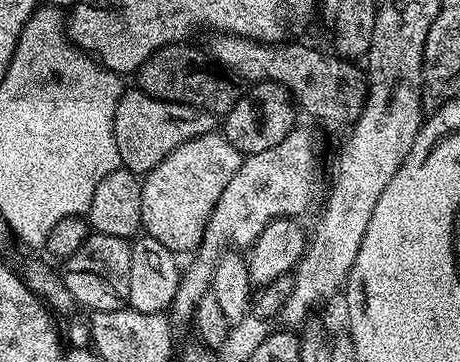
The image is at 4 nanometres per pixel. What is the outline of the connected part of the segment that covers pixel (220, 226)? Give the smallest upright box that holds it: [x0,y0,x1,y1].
[171,126,317,325]

